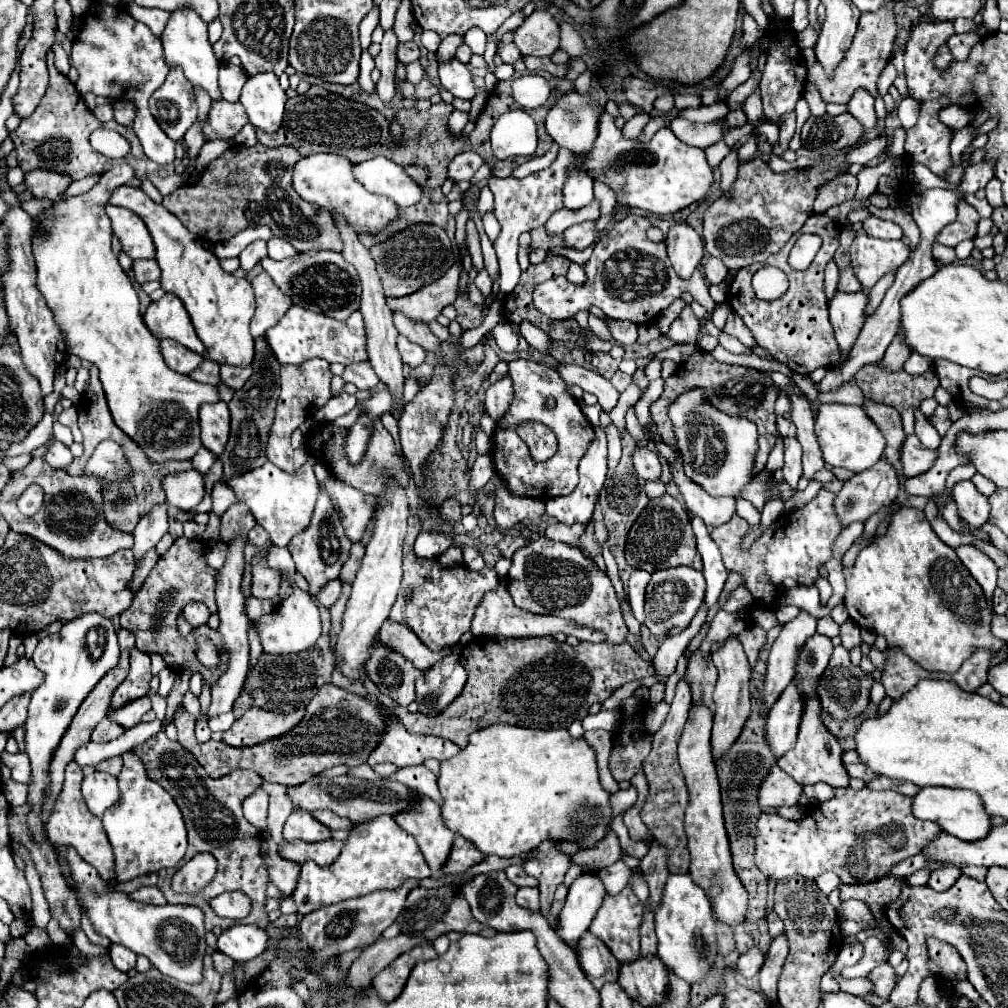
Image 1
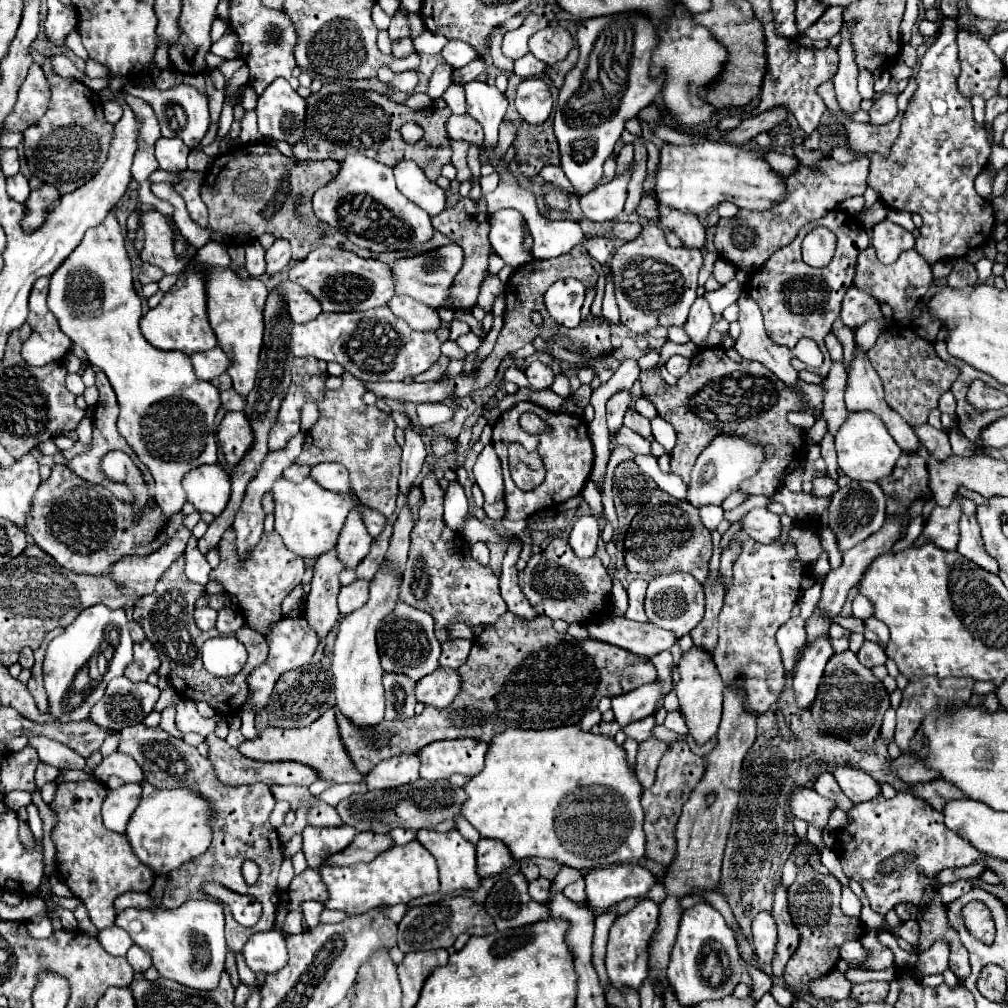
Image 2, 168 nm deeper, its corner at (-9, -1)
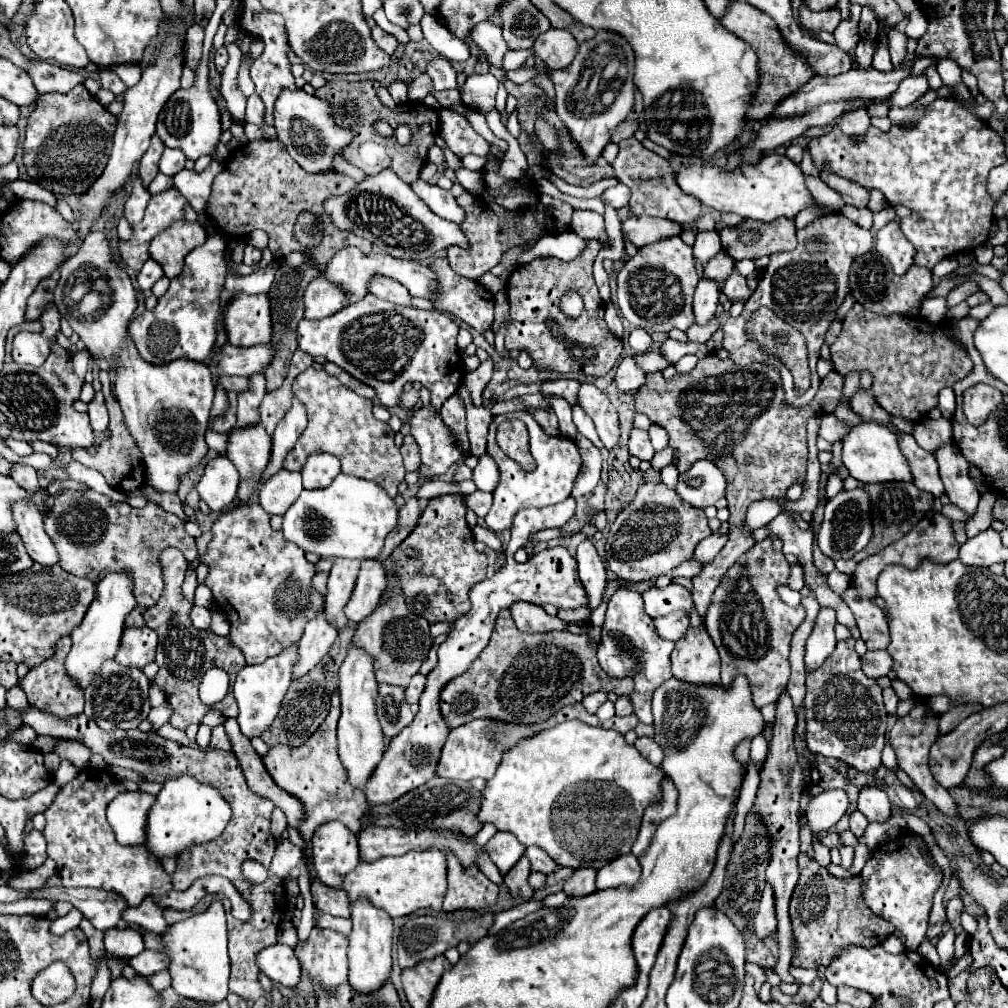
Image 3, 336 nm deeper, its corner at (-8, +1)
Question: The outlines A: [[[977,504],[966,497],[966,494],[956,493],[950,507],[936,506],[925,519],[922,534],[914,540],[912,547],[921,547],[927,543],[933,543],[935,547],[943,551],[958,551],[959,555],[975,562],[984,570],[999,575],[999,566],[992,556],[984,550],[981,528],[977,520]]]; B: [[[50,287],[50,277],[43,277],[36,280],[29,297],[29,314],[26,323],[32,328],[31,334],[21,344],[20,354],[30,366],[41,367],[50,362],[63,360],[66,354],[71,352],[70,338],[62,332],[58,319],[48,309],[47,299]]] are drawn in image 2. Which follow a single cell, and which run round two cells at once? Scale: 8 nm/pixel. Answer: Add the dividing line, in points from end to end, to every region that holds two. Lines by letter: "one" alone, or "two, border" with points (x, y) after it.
A: two, border (954, 497), (961, 511), (958, 521), (959, 539), (956, 546), (957, 550)
B: one

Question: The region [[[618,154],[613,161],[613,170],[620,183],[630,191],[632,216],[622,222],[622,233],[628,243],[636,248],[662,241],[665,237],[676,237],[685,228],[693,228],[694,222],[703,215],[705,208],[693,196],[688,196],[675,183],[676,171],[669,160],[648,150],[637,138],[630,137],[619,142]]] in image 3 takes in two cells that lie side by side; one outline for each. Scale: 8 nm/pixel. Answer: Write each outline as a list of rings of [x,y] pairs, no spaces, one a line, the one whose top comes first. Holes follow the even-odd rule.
[[[630,137],[619,142],[618,154],[613,161],[613,170],[620,183],[625,184],[630,191],[632,215],[652,216],[676,222],[684,228],[693,228],[694,222],[703,215],[705,208],[693,196],[688,196],[675,183],[676,171],[671,167],[669,160],[648,150],[637,138]]]
[[[632,215],[622,222],[624,239],[638,249],[656,241],[662,241],[665,237],[676,237],[683,229],[685,228],[676,222],[646,215]]]

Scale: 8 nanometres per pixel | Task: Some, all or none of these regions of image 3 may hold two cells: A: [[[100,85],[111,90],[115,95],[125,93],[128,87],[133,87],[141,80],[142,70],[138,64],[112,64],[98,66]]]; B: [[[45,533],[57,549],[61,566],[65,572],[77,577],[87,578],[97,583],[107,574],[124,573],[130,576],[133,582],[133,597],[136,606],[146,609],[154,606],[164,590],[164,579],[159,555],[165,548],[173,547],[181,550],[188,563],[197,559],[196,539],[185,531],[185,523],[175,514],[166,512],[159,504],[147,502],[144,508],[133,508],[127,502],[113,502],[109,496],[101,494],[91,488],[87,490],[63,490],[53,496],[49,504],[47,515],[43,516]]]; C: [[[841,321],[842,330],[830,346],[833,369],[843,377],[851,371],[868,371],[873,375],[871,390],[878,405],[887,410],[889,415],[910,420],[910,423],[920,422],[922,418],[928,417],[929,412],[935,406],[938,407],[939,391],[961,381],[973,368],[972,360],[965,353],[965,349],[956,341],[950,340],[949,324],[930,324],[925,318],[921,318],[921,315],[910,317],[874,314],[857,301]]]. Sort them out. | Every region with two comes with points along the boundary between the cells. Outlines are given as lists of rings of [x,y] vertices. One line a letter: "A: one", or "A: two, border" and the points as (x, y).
A: two, border (99, 72), (105, 69), (110, 70), (128, 86)
B: one
C: one

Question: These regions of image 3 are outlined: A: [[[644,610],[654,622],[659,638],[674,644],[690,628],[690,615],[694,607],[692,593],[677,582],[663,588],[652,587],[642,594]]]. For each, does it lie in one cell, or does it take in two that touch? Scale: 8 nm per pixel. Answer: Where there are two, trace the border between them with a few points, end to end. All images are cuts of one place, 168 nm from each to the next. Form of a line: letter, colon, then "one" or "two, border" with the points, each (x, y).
A: two, border (689, 615), (675, 611), (653, 619)

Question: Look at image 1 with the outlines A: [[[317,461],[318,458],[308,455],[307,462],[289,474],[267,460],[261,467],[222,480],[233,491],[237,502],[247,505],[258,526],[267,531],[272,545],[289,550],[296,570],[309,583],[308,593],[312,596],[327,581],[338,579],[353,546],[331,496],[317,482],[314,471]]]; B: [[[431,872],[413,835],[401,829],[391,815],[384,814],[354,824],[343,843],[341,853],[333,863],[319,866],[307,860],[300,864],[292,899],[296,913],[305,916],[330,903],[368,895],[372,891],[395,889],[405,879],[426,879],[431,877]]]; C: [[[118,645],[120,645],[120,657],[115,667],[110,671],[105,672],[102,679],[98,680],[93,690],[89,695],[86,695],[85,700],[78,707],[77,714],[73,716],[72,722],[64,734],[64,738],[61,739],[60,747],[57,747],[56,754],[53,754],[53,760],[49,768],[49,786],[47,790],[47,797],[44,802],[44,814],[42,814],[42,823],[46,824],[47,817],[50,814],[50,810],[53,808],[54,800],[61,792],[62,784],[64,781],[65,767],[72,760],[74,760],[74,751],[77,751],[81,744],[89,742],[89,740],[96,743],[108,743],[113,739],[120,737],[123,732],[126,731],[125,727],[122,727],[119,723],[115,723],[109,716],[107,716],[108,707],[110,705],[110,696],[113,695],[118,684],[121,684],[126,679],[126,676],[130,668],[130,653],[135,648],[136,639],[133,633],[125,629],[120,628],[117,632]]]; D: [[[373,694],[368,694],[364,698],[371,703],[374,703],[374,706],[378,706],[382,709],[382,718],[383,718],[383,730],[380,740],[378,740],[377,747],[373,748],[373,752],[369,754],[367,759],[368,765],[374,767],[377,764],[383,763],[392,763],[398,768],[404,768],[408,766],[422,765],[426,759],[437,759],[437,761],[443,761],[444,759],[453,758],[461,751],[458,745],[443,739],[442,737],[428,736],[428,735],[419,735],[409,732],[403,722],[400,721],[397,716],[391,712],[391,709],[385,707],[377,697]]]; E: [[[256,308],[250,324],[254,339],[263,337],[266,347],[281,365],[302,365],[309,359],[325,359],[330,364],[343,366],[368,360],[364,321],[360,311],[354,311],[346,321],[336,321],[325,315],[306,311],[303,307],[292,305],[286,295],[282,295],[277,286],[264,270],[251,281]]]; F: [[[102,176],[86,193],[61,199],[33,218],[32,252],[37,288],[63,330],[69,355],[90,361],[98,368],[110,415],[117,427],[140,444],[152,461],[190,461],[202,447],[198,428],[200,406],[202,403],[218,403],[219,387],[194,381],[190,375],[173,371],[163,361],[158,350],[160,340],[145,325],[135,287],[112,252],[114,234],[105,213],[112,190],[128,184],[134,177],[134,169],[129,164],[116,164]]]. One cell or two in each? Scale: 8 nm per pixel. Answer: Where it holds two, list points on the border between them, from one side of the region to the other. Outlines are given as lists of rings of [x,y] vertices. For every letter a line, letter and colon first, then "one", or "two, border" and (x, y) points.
A: two, border (319, 484), (316, 501), (308, 523), (288, 541), (286, 547)
B: one
C: two, border (106, 716), (94, 727), (90, 734), (90, 739)
D: one
E: two, border (292, 306), (277, 321), (263, 336)
F: one

